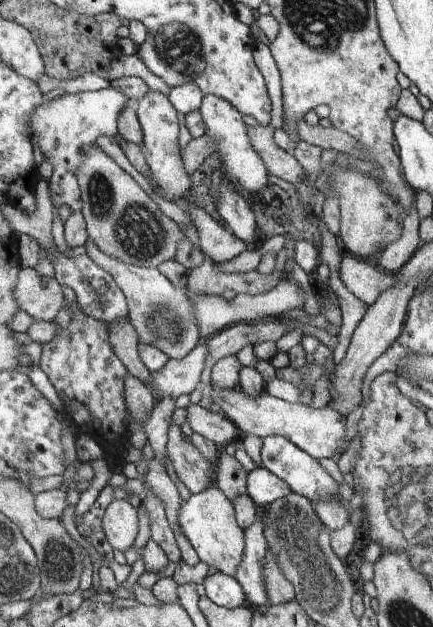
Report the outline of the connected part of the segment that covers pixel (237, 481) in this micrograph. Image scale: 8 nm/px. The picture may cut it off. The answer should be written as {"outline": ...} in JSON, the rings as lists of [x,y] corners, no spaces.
{"outline":[[[223,451],[215,464],[214,483],[230,499],[246,493],[248,472],[234,456]]]}

